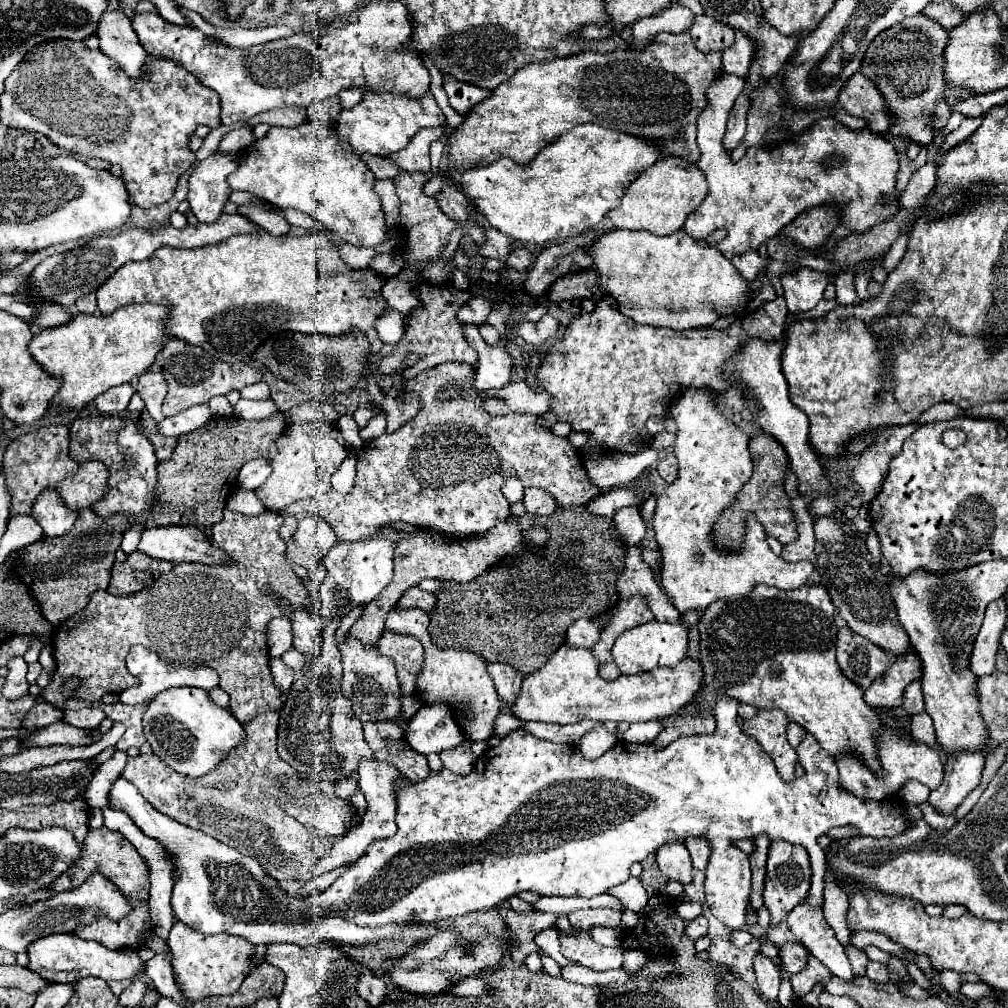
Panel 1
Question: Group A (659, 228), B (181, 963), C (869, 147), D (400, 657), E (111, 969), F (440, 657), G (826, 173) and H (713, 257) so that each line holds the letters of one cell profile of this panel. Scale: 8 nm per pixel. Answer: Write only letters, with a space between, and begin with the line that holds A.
A
B
C G
D
E
F
H

